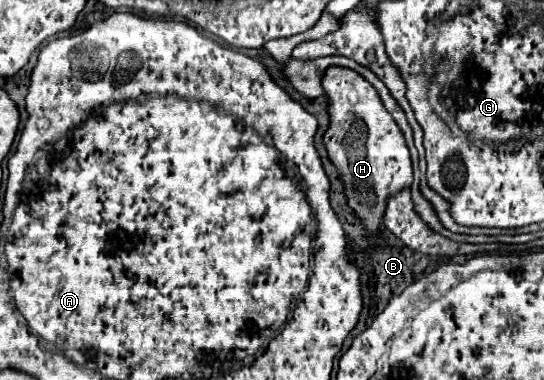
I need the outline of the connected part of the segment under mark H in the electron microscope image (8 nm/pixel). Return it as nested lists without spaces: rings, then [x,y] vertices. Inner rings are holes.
[[[330,67],[322,79],[322,87],[330,99],[330,127],[324,133],[324,145],[328,149],[330,161],[342,175],[350,207],[372,233],[372,241],[378,243],[378,227],[382,223],[386,199],[398,193],[402,187],[410,187],[412,183],[412,163],[406,141],[396,127],[392,115],[384,111],[376,89],[368,85],[368,81],[356,71],[344,67]],[[348,133],[350,139],[346,151],[344,139]]]

